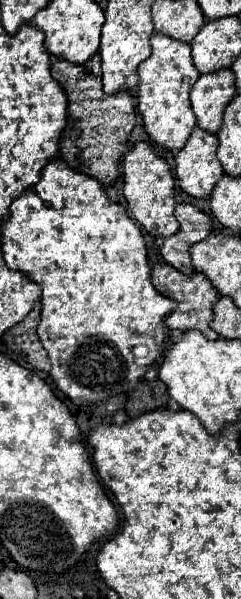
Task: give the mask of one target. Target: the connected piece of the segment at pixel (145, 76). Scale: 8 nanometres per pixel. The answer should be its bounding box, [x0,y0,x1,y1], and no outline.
[138,33,200,151]

